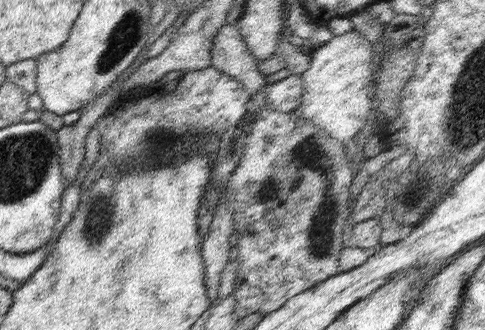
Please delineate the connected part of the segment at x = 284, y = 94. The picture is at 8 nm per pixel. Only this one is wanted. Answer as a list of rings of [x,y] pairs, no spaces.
[[[291,74],[265,88],[265,100],[274,111],[289,112],[298,109],[304,94],[302,74]]]

